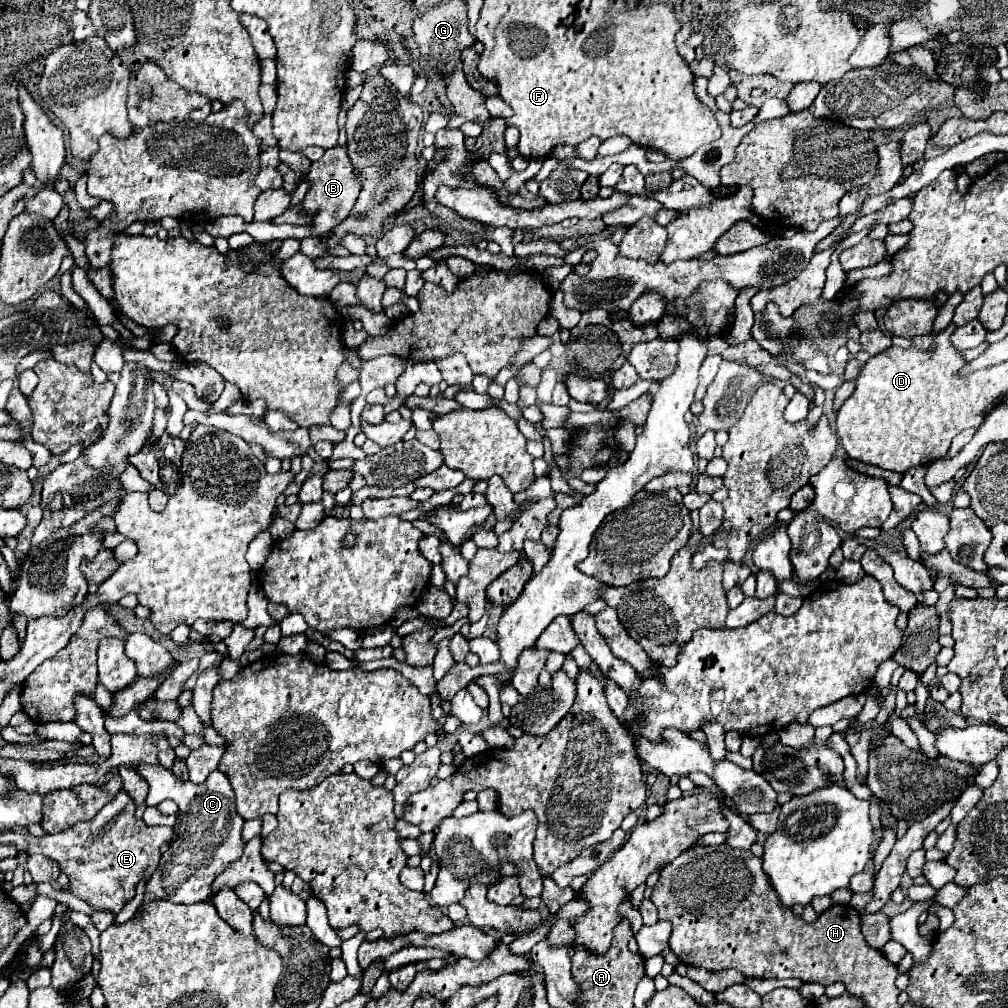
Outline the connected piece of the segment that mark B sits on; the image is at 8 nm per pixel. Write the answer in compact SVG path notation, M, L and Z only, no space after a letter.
M346 147L328 149L320 161L312 163L312 169L308 175L304 175L304 179L308 179L312 183L312 189L306 193L306 197L302 201L302 207L308 213L314 213L312 237L324 237L330 229L334 229L338 223L342 223L350 215L350 211L358 199L358 193L362 189L362 179L356 177L356 169L350 163Z

